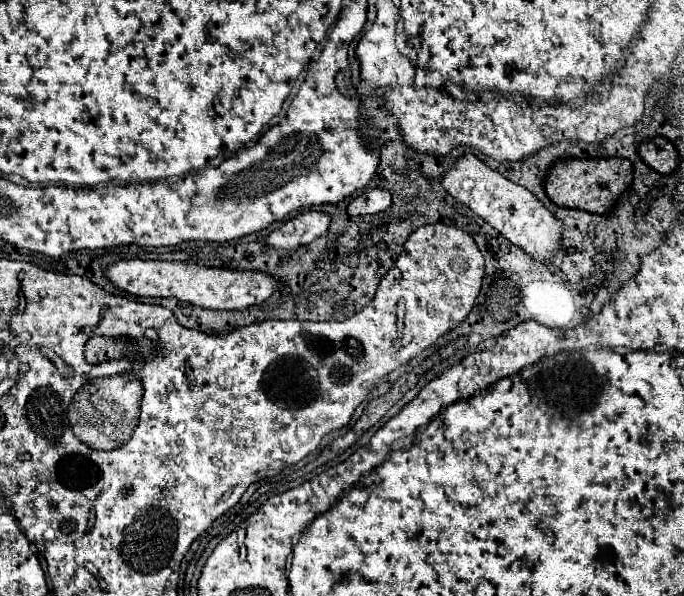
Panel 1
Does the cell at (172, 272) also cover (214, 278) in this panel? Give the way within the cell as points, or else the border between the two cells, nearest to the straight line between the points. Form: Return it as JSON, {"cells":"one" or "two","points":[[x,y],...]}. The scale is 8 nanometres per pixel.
{"cells":"one","points":[[193,276]]}

